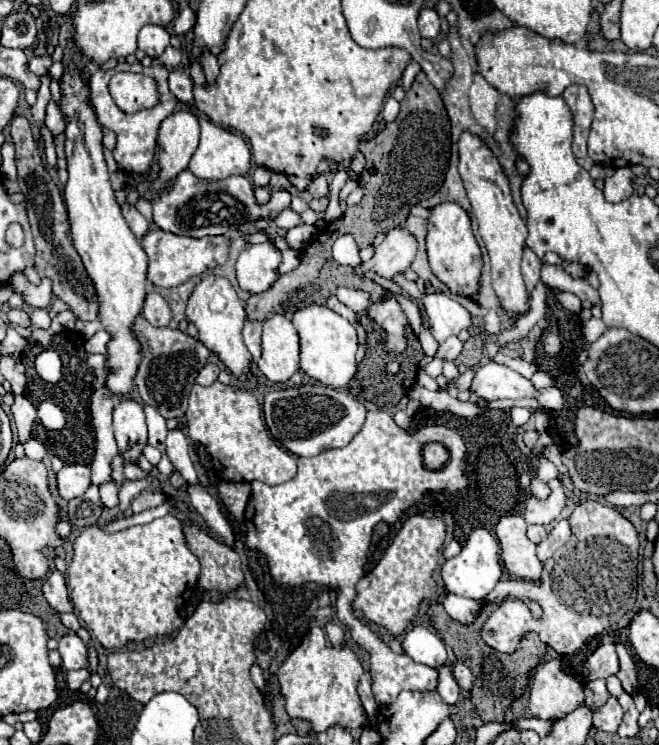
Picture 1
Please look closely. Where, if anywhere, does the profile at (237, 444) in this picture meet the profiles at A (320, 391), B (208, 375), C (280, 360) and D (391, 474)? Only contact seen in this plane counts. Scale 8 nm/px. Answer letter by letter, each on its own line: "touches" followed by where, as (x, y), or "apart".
A: touches (271, 433)
B: touches (206, 386)
C: apart
D: touches (282, 482)

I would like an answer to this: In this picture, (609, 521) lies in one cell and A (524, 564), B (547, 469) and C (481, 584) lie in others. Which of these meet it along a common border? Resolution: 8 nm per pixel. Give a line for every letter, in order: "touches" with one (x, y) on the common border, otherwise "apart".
A: touches (529, 579)
B: apart
C: touches (493, 588)

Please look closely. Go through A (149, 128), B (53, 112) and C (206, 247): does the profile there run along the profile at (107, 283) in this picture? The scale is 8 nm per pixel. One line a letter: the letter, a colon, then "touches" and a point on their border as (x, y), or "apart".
A: touches (93, 106)
B: touches (62, 117)
C: touches (147, 261)

